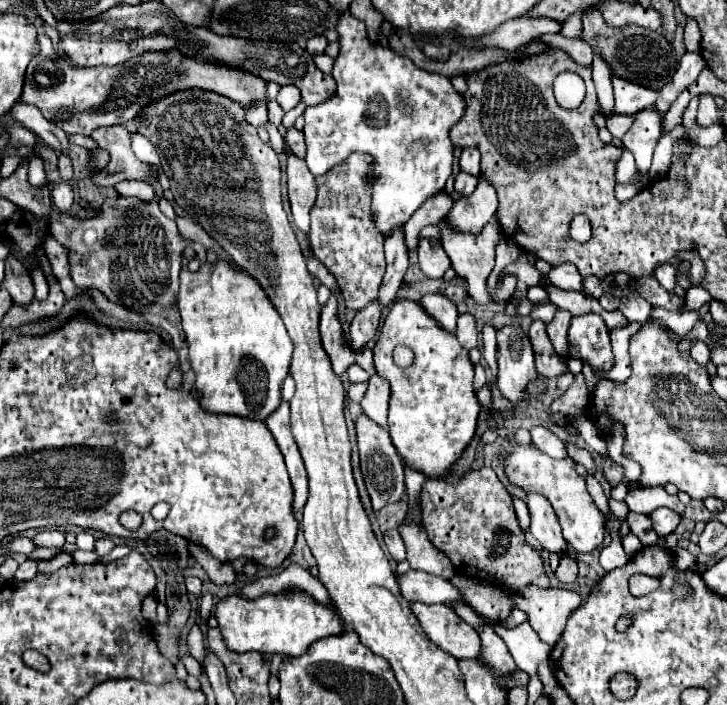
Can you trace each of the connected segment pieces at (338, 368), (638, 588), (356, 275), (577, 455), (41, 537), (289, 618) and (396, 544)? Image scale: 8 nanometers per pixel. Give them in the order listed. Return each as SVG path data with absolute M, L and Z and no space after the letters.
M331 296L327 306L321 310L319 330L321 330L321 342L323 342L323 348L329 356L329 360L331 360L333 372L337 376L343 376L345 370L355 362L355 352L349 348L349 344L343 336L341 324L337 320L337 300L335 300L335 296Z
M634 574L629 579L629 591L635 597L644 596L657 588L659 580L643 574Z
M353 154L343 164L335 166L331 172L317 176L317 200L311 210L311 230L307 234L311 242L311 250L317 260L325 264L325 268L335 276L339 290L343 294L343 302L351 310L361 310L369 302L377 298L377 288L381 284L383 272L385 272L385 258L383 258L383 236L373 228L373 216L369 212L369 186L365 184L365 172L371 164L371 158L367 154Z
M565 444L567 446L567 452L569 452L569 456L577 462L577 464L581 464L581 466L585 466L587 468L587 472L591 474L591 476L595 476L595 470L597 470L597 464L595 464L595 460L593 460L593 456L589 454L589 450L583 450L583 448L579 448L577 444Z
M43 530L33 536L33 542L37 546L47 546L47 548L59 548L65 542L65 536L59 530Z
M267 594L257 600L227 596L217 604L215 618L225 644L235 652L255 650L261 654L301 656L315 640L343 632L339 616L305 594Z
M387 532L387 534L385 534L385 544L387 544L389 554L391 554L397 562L403 562L403 560L405 560L405 546L403 546L403 540L401 540L399 532Z

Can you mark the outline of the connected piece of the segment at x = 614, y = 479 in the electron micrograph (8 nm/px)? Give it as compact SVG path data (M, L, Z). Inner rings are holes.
M607 460L605 466L603 466L603 470L605 470L605 476L607 476L607 480L609 480L611 486L623 482L623 466L621 466L621 464Z

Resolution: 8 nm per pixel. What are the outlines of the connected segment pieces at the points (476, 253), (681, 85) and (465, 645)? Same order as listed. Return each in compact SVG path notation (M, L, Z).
M493 216L493 220L489 220L489 224L481 230L481 234L463 234L463 232L455 232L451 230L445 220L439 222L441 226L441 244L447 252L447 256L451 258L451 268L463 276L467 280L467 294L471 300L475 300L477 306L483 306L483 304L491 304L495 302L493 296L489 294L487 290L487 278L489 278L489 254L495 254L495 246L497 242L503 238L501 234L501 226L497 222L497 216Z
M687 52L681 58L679 70L675 72L673 80L659 92L659 100L655 102L655 108L659 112L667 112L671 108L671 104L675 102L675 98L699 76L699 72L705 68L705 60L701 58L701 52Z
M411 602L425 634L445 652L455 658L475 658L481 650L481 640L473 626L461 620L453 608L445 604L419 604Z

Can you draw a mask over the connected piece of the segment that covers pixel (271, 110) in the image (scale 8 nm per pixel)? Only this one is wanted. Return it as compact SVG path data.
M269 100L269 102L267 102L267 118L269 118L269 122L273 122L275 126L279 126L283 114L285 114L285 112L283 112L281 106L277 104L277 100Z

